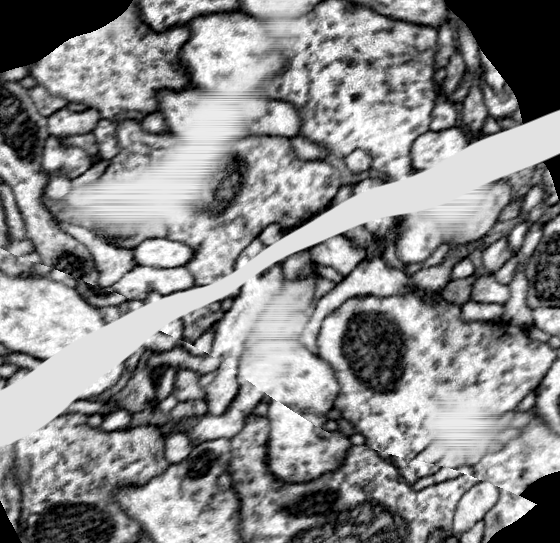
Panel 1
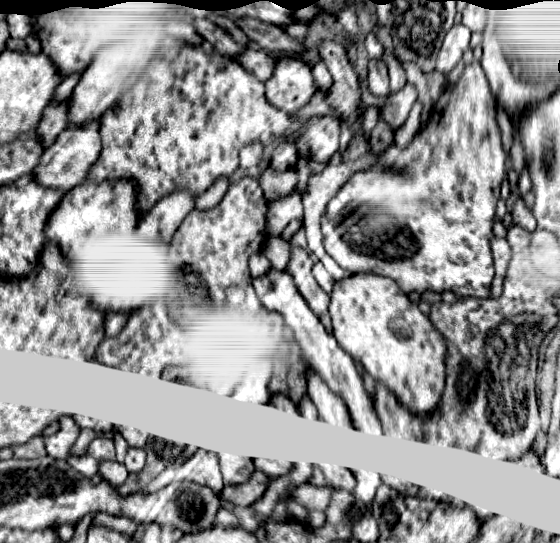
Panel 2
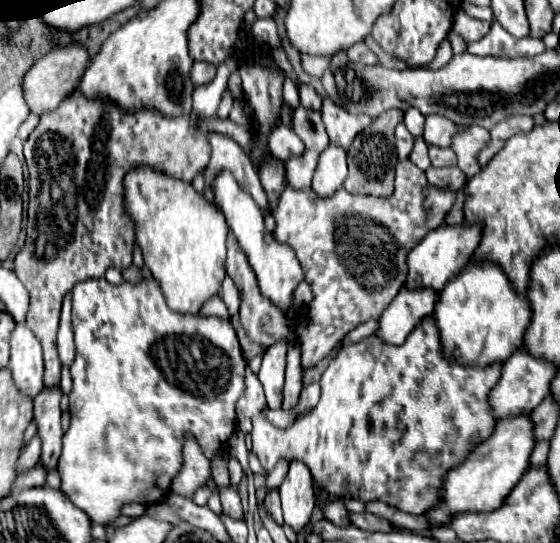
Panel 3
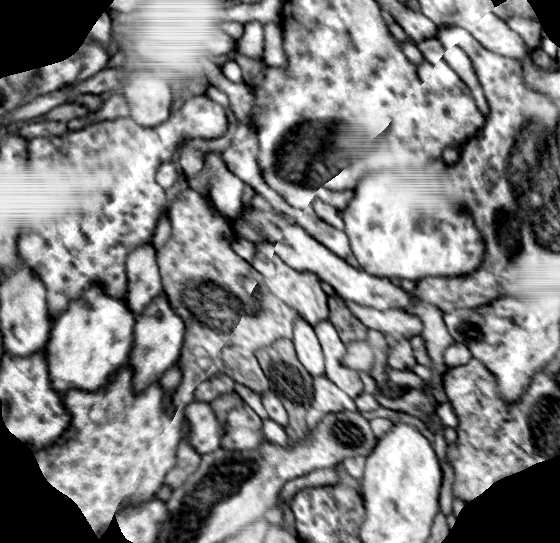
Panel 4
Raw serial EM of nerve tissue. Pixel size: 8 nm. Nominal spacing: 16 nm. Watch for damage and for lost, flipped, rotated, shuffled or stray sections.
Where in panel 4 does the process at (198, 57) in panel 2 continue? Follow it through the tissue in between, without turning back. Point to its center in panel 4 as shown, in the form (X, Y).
(94, 201)

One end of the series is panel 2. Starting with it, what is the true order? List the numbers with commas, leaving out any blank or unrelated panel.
2, 1, 4, 3

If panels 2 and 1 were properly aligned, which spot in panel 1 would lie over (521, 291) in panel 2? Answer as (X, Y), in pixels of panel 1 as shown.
(427, 507)

